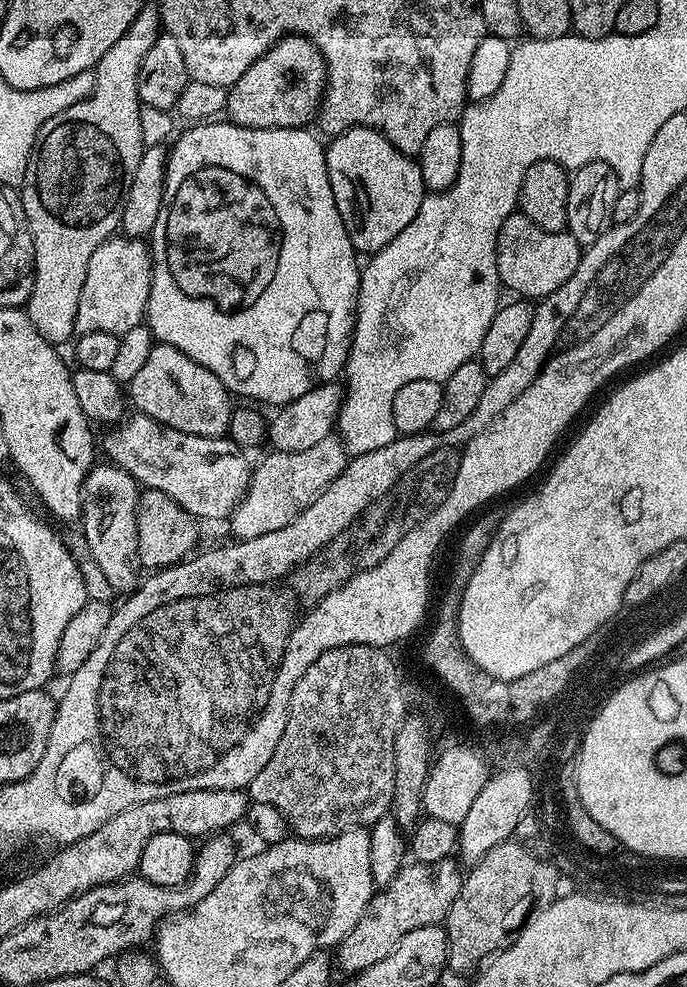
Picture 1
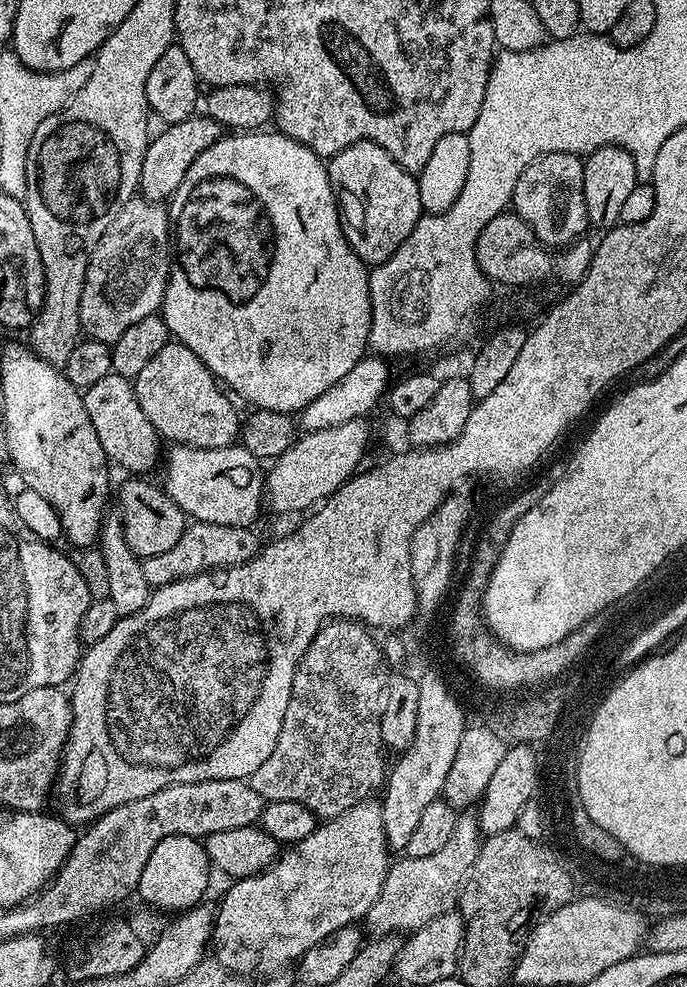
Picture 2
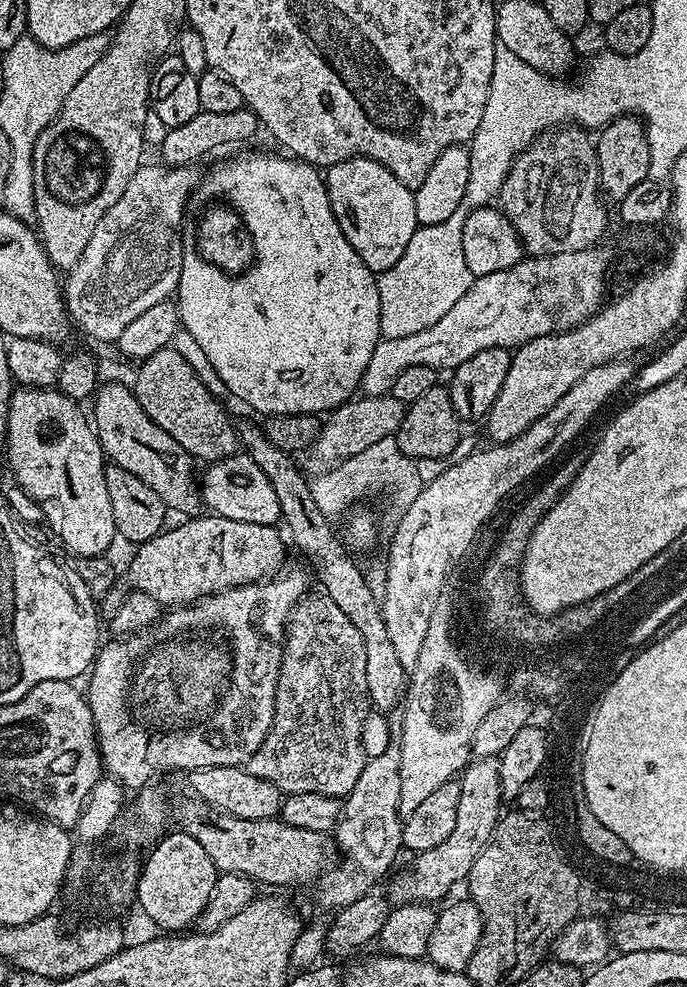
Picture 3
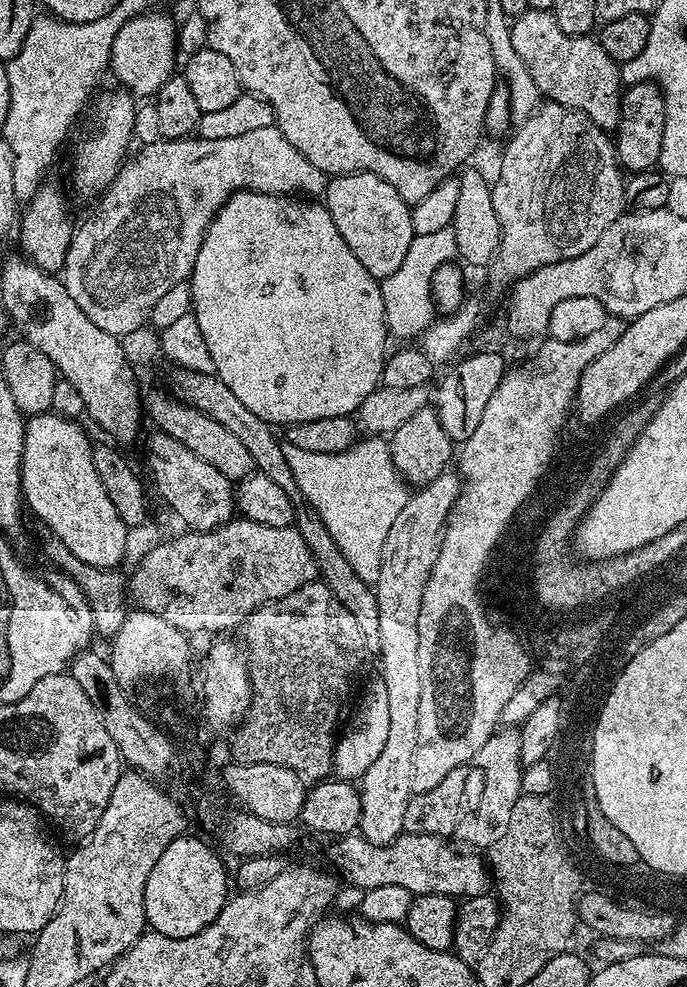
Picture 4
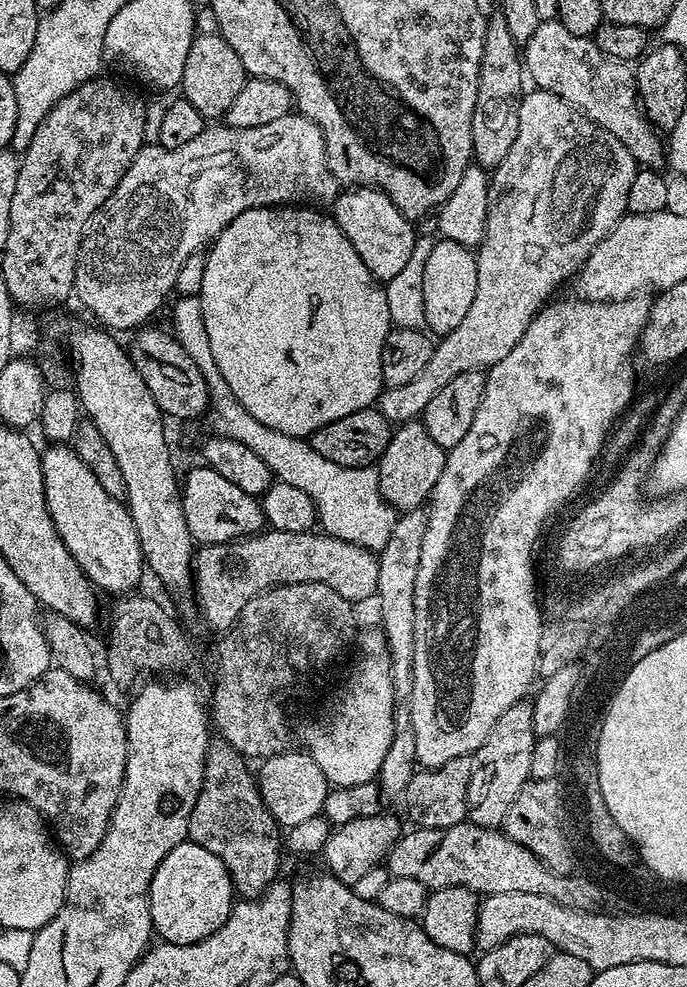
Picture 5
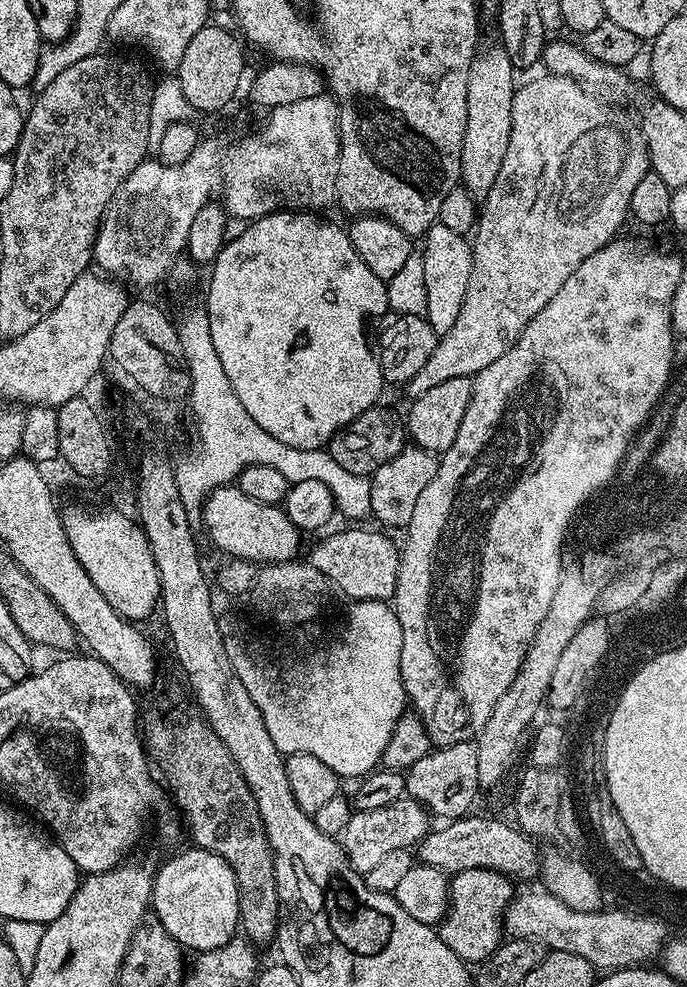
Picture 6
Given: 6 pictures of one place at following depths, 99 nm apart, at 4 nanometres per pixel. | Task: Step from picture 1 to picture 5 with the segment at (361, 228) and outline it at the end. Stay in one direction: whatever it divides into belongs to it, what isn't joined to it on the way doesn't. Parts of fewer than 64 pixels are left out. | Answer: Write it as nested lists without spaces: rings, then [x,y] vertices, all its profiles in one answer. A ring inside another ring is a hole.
[[[349,187],[341,191],[335,202],[330,205],[330,215],[336,224],[350,238],[350,246],[362,258],[366,270],[374,274],[374,278],[386,282],[394,278],[406,267],[410,254],[414,254],[414,246],[418,239],[413,221],[406,219],[402,210],[394,206],[394,202],[378,188]]]

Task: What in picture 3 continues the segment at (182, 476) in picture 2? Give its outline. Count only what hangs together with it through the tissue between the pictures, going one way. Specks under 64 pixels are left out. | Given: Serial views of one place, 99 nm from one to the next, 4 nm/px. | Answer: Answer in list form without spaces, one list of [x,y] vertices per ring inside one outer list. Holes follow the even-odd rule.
[[[245,454],[227,456],[224,460],[214,460],[203,469],[200,485],[200,499],[203,507],[213,516],[230,518],[234,522],[254,522],[255,524],[281,523],[278,498],[274,486],[270,486],[266,474],[258,470],[258,462]]]

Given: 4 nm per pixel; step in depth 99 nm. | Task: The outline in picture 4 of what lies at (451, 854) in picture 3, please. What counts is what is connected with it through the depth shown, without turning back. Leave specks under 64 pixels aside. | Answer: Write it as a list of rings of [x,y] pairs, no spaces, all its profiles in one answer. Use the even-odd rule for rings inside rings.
[[[504,726],[493,732],[491,738],[474,754],[468,768],[466,790],[464,791],[464,811],[454,833],[461,845],[472,850],[487,850],[506,834],[506,822],[510,822],[510,810],[520,797],[520,733],[515,727]]]

